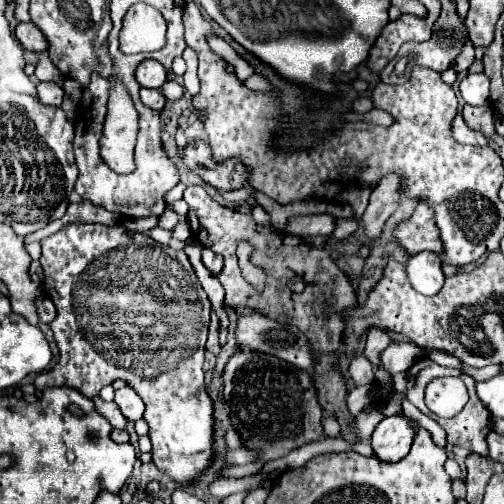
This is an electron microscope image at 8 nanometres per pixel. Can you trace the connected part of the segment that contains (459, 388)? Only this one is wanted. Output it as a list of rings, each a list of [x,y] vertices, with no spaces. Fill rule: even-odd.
[[[434,378],[426,386],[426,406],[436,416],[456,416],[468,402],[468,390],[460,378]]]

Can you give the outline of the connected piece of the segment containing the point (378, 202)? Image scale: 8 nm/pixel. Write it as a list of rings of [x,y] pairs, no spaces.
[[[388,174],[384,176],[378,186],[372,190],[370,194],[370,202],[368,208],[362,216],[362,226],[364,226],[364,234],[370,240],[376,240],[382,234],[382,226],[388,220],[388,216],[396,210],[398,202],[400,202],[400,194],[398,194],[398,186],[400,180],[396,178],[396,174]]]

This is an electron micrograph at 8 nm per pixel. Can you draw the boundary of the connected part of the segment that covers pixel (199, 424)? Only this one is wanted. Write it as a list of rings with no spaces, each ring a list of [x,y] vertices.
[[[70,224],[40,240],[40,244],[40,264],[46,276],[44,292],[52,298],[58,312],[50,328],[60,348],[60,360],[54,370],[36,376],[36,390],[68,386],[94,400],[102,388],[122,378],[146,404],[144,420],[150,426],[152,462],[174,482],[192,488],[194,480],[214,462],[214,404],[202,372],[212,306],[188,256],[144,234],[132,234],[124,226],[102,224]]]

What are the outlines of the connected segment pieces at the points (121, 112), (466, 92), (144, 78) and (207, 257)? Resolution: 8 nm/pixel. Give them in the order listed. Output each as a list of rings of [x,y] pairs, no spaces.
[[[114,84],[110,92],[112,102],[106,116],[106,136],[100,142],[100,154],[114,172],[132,172],[138,112],[122,84]]]
[[[468,72],[460,80],[460,94],[466,104],[482,106],[488,102],[488,86],[490,86],[490,80],[484,72]]]
[[[144,60],[136,68],[136,82],[142,88],[160,88],[166,82],[166,70],[156,60]]]
[[[204,248],[204,250],[202,250],[202,262],[204,262],[204,266],[206,266],[212,274],[218,274],[218,272],[222,270],[224,258],[222,258],[222,256],[216,256],[212,250]]]

